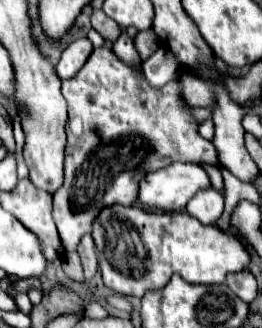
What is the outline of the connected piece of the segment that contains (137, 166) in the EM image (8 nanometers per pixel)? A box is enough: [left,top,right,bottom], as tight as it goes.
[54,46,220,282]

